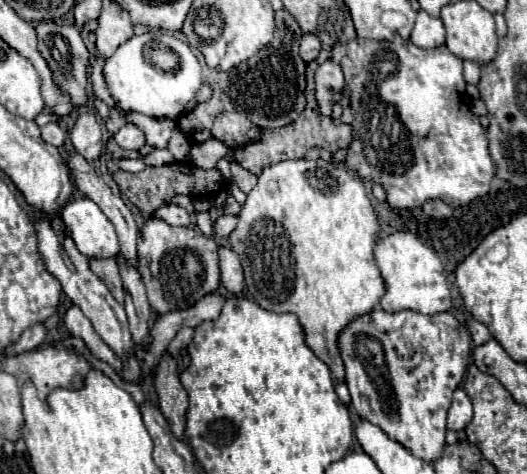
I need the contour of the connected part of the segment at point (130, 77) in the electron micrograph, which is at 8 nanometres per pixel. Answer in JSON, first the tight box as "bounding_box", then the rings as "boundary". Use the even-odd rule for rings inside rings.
{"bounding_box":[103,33,203,119],"boundary":[[[155,33],[131,37],[127,43],[123,43],[115,51],[115,55],[105,61],[103,75],[111,89],[111,95],[117,99],[121,109],[137,111],[137,113],[143,113],[149,117],[167,117],[167,119],[179,117],[185,111],[187,103],[197,95],[199,87],[203,85],[201,83],[201,65],[197,61],[195,53],[189,49],[189,45],[185,45],[183,41],[179,41],[171,35],[163,35],[163,41],[161,41]],[[149,41],[159,41],[163,47],[177,53],[179,67],[173,71],[163,71],[163,69],[155,69],[151,63],[147,63],[143,59],[143,45]]]}

